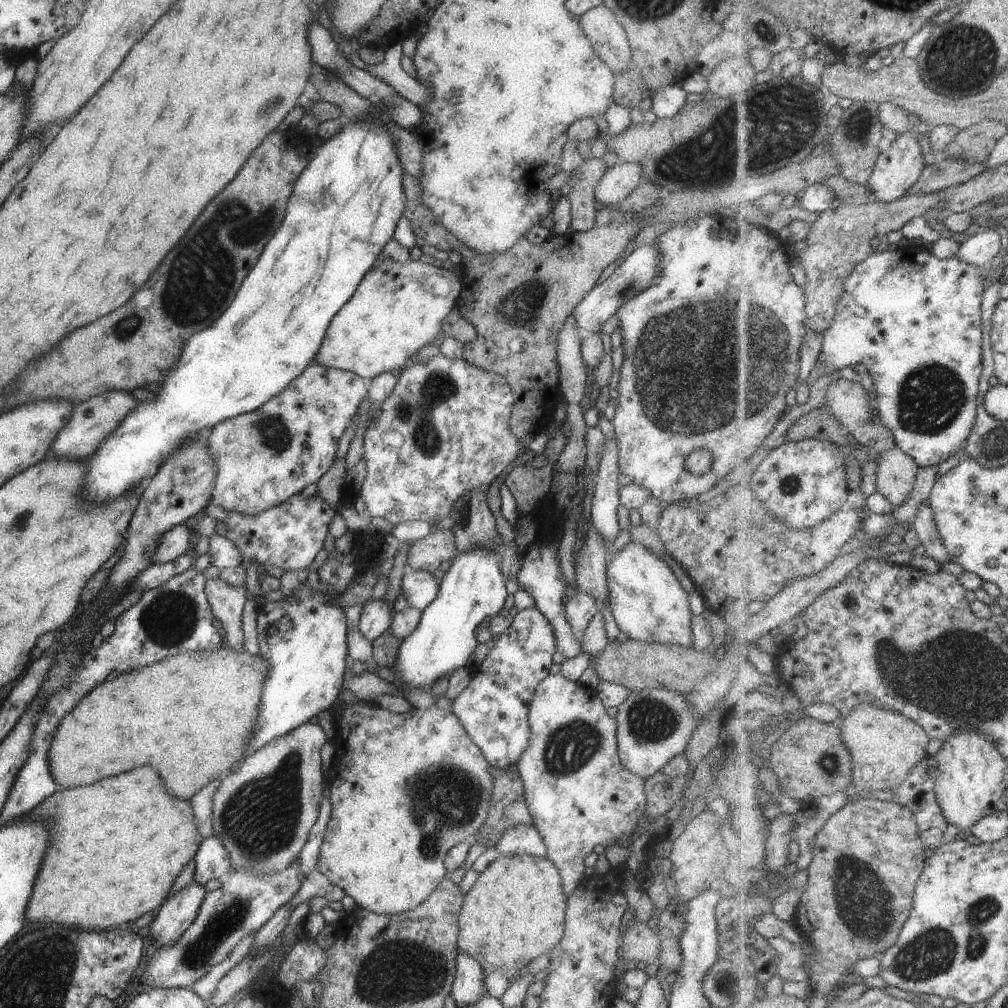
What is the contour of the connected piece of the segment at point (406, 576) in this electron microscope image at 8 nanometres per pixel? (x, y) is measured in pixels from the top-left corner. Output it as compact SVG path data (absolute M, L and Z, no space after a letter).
M406 569L401 578L400 593L407 602L407 606L421 612L437 595L439 582L431 573L421 570Z

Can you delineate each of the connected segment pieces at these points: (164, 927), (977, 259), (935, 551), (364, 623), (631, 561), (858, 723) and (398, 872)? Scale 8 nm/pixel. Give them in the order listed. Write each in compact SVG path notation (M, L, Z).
M193 881L162 902L147 928L157 947L171 946L189 928L205 894L205 886Z
M982 229L963 243L953 257L967 264L983 267L1003 250L1003 240L997 229Z
M929 500L922 505L921 510L915 517L913 528L924 546L926 554L934 558L937 564L943 566L943 564L951 561L951 555L939 534Z
M382 599L364 602L359 612L357 632L371 642L382 636L390 628L391 608Z
M627 541L606 563L609 610L625 638L648 643L692 646L691 611L688 594L667 563L640 543Z
M859 704L849 716L841 718L839 727L854 758L852 784L857 790L891 792L905 783L910 772L929 756L931 738L927 731L897 711Z
M341 689L330 708L334 718L334 733L329 743L332 745L334 752L326 774L326 783L329 786L328 800L331 812L329 812L329 820L325 824L325 834L323 834L319 852L317 852L319 858L315 862L315 868L327 878L331 885L337 886L345 895L351 897L355 901L356 907L365 908L365 910L376 914L406 912L415 908L417 904L421 904L427 898L427 894L445 878L444 875L448 871L444 868L443 860L447 850L451 846L470 838L471 834L479 828L479 824L482 825L486 819L492 791L491 766L482 752L479 751L479 748L473 744L471 738L465 733L459 720L452 713L434 706L426 709L411 707L409 711L403 712L403 714L395 714L384 710L373 702L369 704L363 702L363 700L357 700L349 690Z

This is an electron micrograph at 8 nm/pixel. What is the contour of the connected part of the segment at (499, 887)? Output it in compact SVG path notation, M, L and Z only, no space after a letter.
M511 855L491 861L464 895L458 913L458 951L471 956L487 973L498 971L507 975L519 972L527 962L549 952L559 942L564 929L567 896L563 894L561 881L557 867L546 856Z

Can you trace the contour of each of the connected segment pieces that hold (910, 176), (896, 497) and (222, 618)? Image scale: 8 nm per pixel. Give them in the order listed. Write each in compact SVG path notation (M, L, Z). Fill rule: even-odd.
M915 128L901 133L897 140L891 144L891 148L879 155L873 174L867 186L874 194L875 201L890 203L905 196L906 192L921 178L924 171L925 160L923 160L923 150L919 144L921 134Z
M899 446L877 455L876 490L898 507L911 494L920 467Z
M209 578L204 582L204 592L212 616L221 622L223 646L241 652L243 632L240 616L247 598L245 586L231 586L221 578Z

